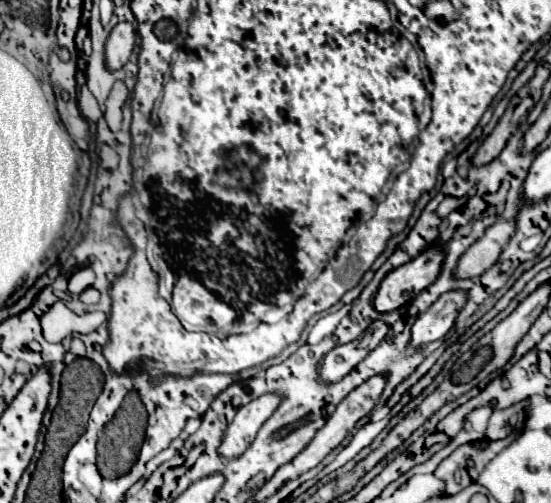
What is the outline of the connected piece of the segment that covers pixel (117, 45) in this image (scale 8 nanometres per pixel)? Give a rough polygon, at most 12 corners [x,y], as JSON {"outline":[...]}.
{"outline":[[118,23],[106,41],[110,69],[120,69],[132,55],[136,31]]}

